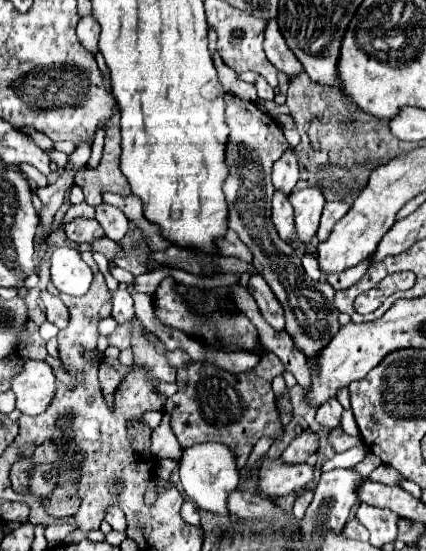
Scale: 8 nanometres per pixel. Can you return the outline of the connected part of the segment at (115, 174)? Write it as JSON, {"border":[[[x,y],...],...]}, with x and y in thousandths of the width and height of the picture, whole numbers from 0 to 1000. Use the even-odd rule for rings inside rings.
{"border":[[[270,218],[261,221],[246,243],[246,272],[228,309],[195,309],[195,312],[181,312],[176,319],[176,334],[185,334],[190,345],[200,348],[204,370],[232,374],[237,348],[246,345],[261,345],[279,356],[308,352],[298,323],[279,305],[279,283],[284,283],[284,243],[279,243],[279,218]]]}

